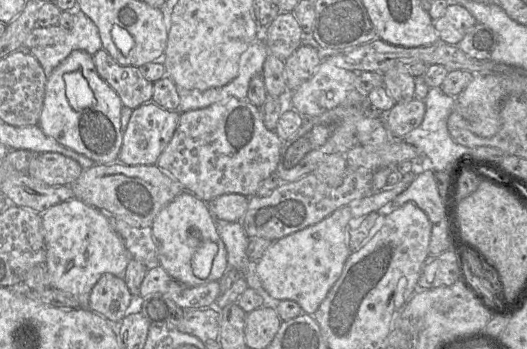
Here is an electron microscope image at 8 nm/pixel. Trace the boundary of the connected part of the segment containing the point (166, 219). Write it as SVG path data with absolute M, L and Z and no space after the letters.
M184 190L155 217L152 226L159 265L176 281L197 286L219 281L229 268L227 251L218 235L208 204Z

